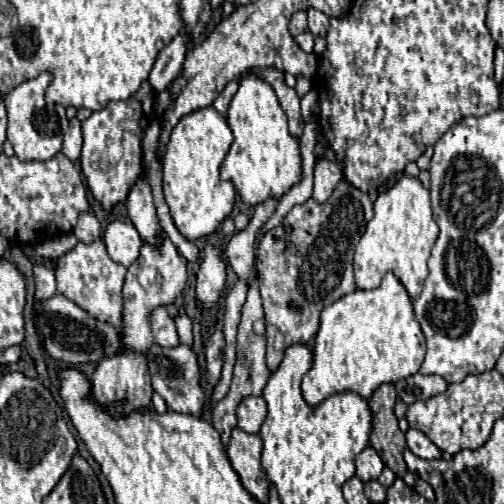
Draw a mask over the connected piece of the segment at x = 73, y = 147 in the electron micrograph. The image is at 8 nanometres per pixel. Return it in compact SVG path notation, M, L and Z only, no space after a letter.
M74 117L74 119L70 119L70 129L64 135L62 153L70 161L76 161L80 157L80 149L82 149L82 129L80 129L80 121Z

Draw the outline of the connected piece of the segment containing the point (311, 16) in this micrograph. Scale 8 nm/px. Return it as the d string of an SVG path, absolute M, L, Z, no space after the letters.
M308 9L308 29L314 37L324 37L330 27L330 17L324 15L322 11Z

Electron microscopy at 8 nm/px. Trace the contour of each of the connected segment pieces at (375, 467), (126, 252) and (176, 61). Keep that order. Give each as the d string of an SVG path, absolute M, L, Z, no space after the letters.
M366 447L364 451L360 451L356 455L356 475L366 483L372 479L378 479L380 473L384 469L384 463L380 459L380 455L374 451L374 447Z
M112 221L104 231L104 245L112 261L130 267L140 253L142 239L130 221Z
M178 35L158 53L158 59L150 71L148 83L154 93L164 91L170 85L170 81L178 77L184 57L186 57L186 43L184 43L184 37Z

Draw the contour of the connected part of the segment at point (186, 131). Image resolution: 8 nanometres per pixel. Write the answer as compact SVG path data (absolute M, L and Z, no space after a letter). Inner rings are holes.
M212 105L182 117L170 135L170 143L162 161L166 203L178 231L190 241L214 233L220 223L232 213L236 189L230 181L220 181L218 173L230 145L232 131L226 119Z

